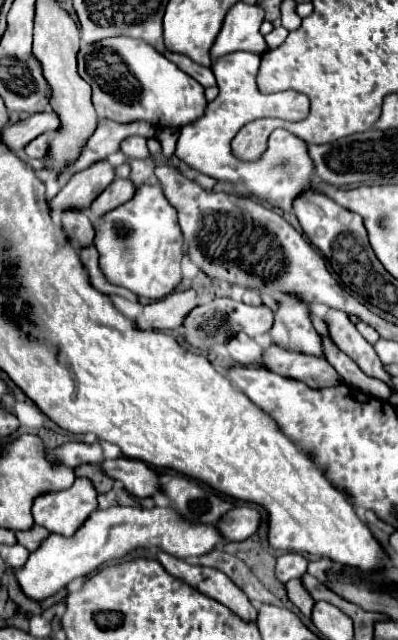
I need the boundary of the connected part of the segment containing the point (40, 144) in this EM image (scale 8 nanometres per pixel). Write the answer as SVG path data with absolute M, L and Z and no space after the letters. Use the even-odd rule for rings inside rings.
M45 132L41 136L37 136L37 140L31 140L27 146L25 146L25 154L31 156L31 158L43 158L47 154L47 142L49 142L51 134Z

